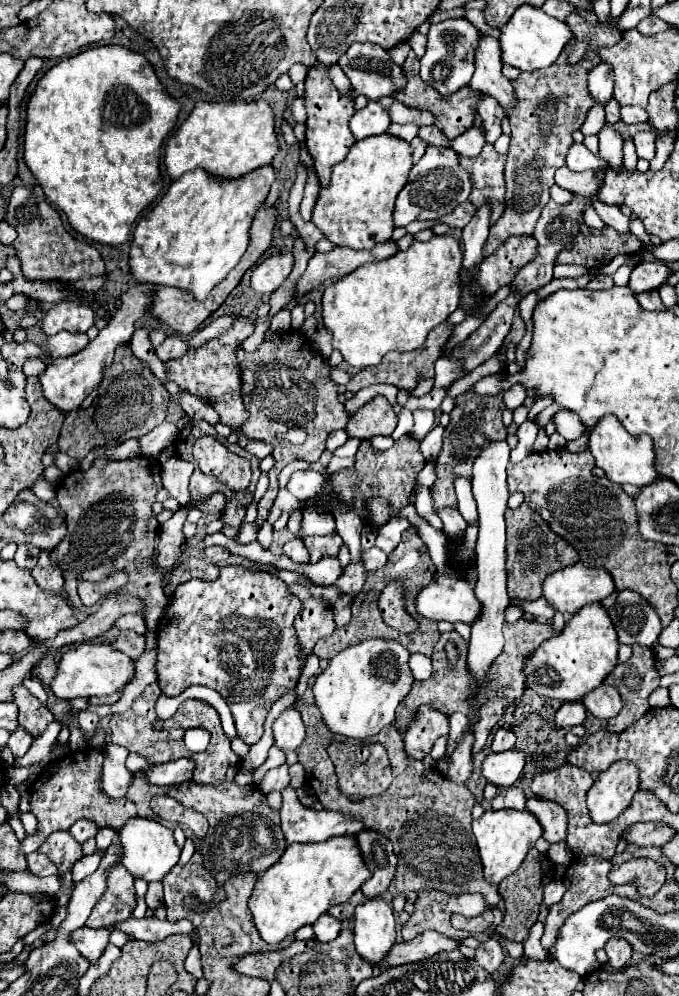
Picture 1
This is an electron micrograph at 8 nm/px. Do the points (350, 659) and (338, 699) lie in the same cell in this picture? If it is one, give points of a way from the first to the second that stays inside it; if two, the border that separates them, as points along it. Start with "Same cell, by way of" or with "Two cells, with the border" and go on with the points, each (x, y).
Same cell, by way of (345, 679)

